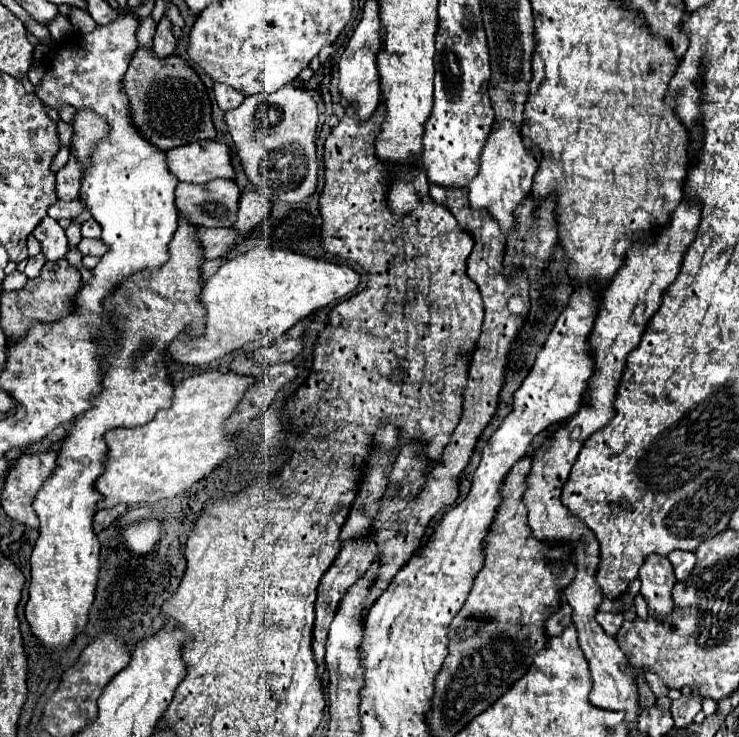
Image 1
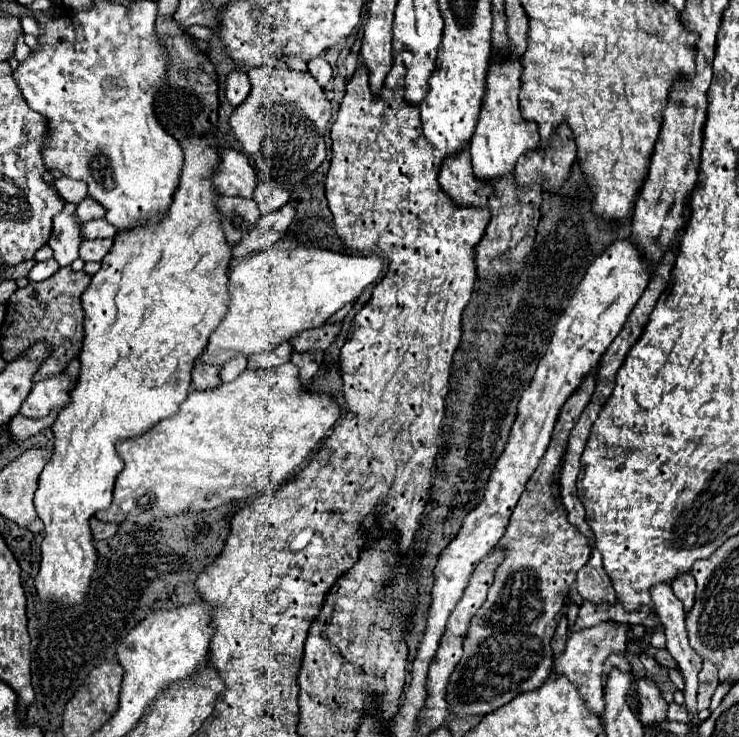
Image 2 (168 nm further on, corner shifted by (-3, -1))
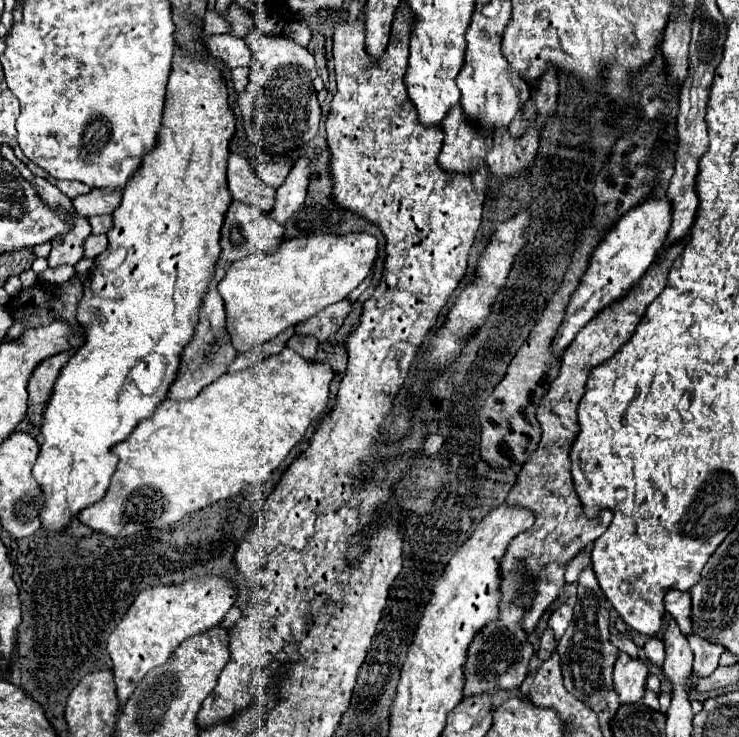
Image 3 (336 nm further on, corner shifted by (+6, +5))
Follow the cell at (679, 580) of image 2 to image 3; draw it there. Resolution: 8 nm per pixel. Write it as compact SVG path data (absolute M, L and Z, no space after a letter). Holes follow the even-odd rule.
M670 590L666 594L664 606L666 606L666 612L676 620L682 634L690 636L692 634L692 602L690 602L690 594Z

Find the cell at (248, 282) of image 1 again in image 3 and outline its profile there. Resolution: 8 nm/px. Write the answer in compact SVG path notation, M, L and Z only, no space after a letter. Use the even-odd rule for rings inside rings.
M350 232L350 234L318 234L318 236L302 236L302 238L286 239L282 248L270 256L246 256L234 262L224 280L218 284L218 292L224 298L226 322L232 332L232 346L238 352L248 352L256 344L264 344L276 338L288 326L296 326L322 308L344 300L372 270L374 260L378 256L378 242L368 232Z

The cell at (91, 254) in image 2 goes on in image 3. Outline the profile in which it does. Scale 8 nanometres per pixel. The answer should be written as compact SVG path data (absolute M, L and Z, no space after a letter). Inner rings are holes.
M90 234L86 238L86 244L84 244L84 252L86 252L86 258L96 258L98 254L102 254L104 250L108 248L108 236L106 234Z

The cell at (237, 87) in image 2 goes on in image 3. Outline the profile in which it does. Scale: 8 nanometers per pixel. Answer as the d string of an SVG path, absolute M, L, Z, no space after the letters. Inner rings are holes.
M234 68L234 70L230 70L230 74L232 74L234 88L238 92L244 92L244 88L246 88L246 84L250 80L250 70L248 68Z

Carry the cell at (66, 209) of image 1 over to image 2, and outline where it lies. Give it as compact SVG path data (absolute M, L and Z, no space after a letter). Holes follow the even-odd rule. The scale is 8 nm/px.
M85 198L75 208L75 218L79 222L89 222L89 220L95 220L95 218L101 218L101 216L103 216L103 206L95 204L91 198Z

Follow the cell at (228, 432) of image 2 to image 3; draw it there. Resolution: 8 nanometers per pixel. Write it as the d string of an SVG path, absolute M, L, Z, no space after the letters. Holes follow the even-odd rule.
M284 348L278 356L270 356L246 370L234 374L226 372L214 384L208 384L194 400L160 402L150 418L140 420L130 436L112 448L120 462L110 488L100 502L78 514L80 522L106 536L130 536L144 528L170 526L190 512L236 496L250 484L264 484L300 442L312 420L326 410L332 378L334 372L330 364L304 360L298 352Z

